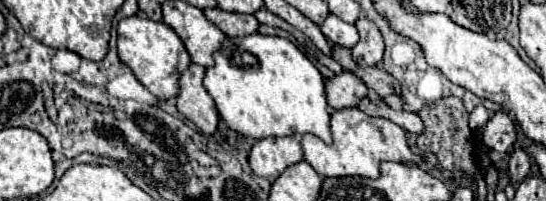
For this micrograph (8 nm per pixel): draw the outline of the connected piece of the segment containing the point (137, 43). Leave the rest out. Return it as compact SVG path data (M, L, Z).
M126 17L118 23L118 57L126 63L136 79L160 101L178 95L178 71L190 63L190 55L178 35L166 25L146 17Z

